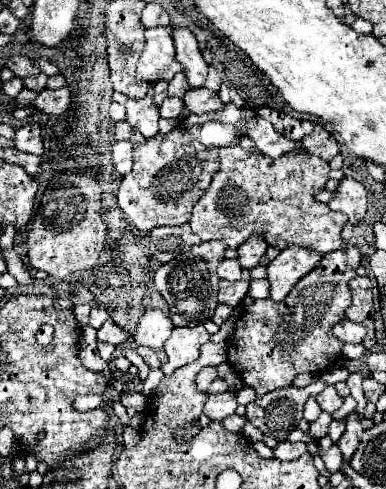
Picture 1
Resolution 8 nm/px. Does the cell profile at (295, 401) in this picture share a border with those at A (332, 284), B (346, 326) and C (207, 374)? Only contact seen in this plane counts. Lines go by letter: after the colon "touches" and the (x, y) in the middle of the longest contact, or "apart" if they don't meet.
A: touches (273, 390)
B: apart
C: apart

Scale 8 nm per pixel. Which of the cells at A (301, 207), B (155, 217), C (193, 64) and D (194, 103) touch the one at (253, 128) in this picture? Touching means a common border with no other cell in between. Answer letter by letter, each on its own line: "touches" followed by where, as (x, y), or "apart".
A: touches (277, 156)
B: touches (244, 123)
C: apart
D: apart

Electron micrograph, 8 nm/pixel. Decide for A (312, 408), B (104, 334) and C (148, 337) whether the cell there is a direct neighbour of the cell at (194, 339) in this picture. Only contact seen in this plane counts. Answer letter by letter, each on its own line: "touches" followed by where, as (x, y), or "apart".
A: apart
B: apart
C: touches (167, 338)

